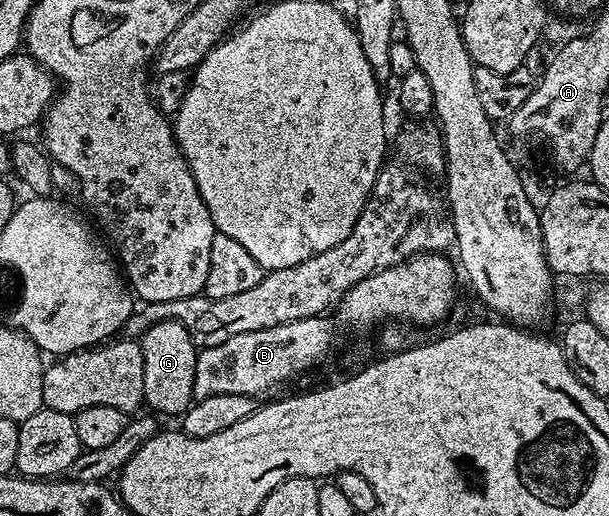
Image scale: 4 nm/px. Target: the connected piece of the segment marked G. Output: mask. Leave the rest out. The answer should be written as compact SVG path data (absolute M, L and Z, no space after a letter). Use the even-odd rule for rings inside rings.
M160 321L152 325L152 329L140 336L140 342L144 353L145 406L159 416L182 416L191 403L195 402L194 382L199 347L192 341L188 329L184 329L184 325L176 321Z

